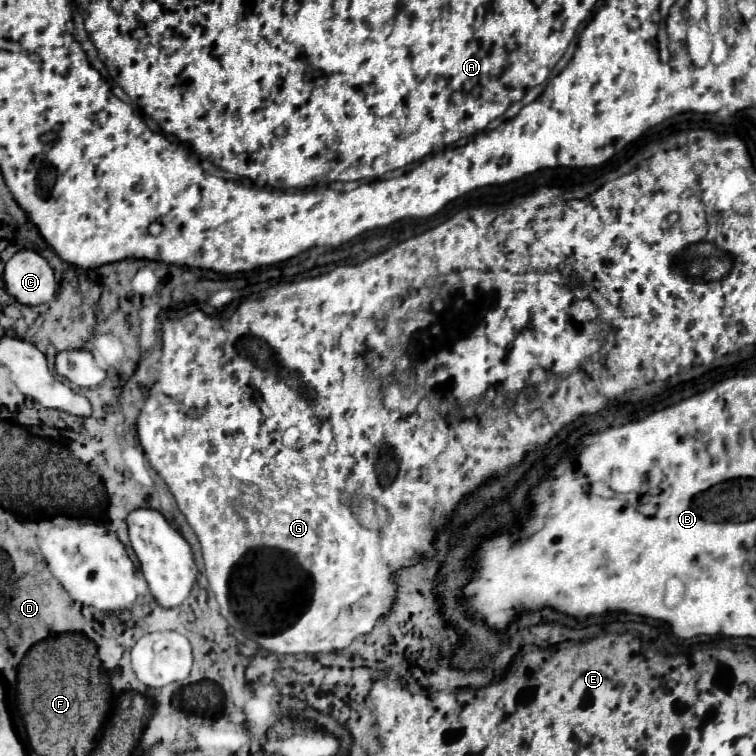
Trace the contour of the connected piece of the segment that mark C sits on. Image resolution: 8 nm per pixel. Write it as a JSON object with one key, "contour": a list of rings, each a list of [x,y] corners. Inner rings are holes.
{"contour":[[[21,250],[5,264],[3,282],[7,294],[23,306],[51,302],[57,288],[51,266],[33,250]]]}

